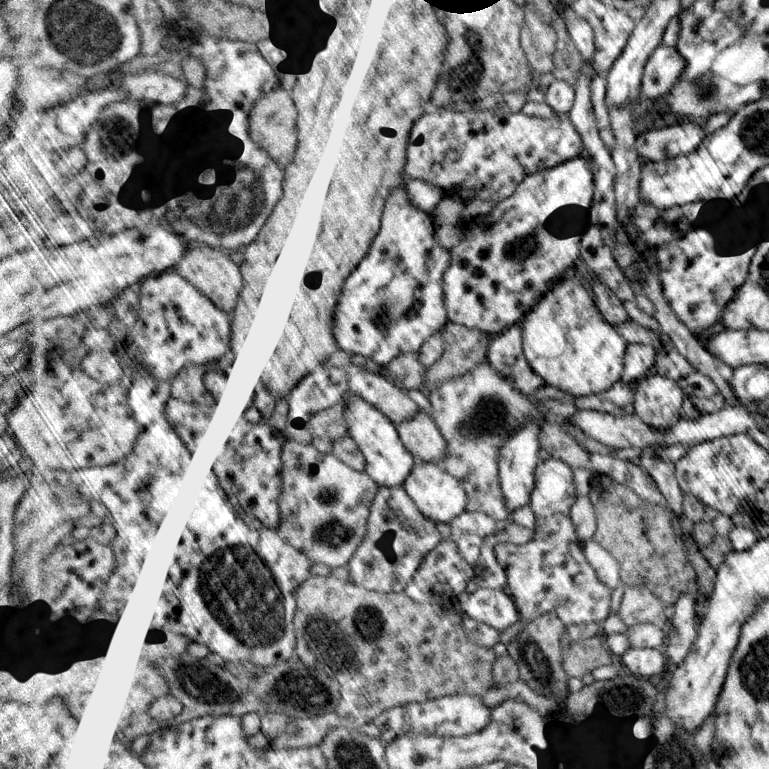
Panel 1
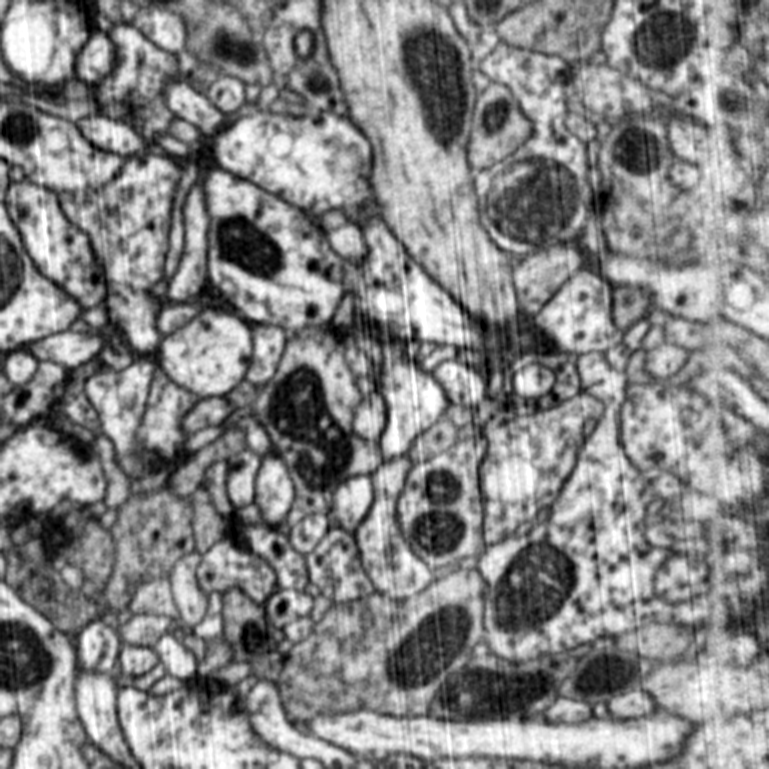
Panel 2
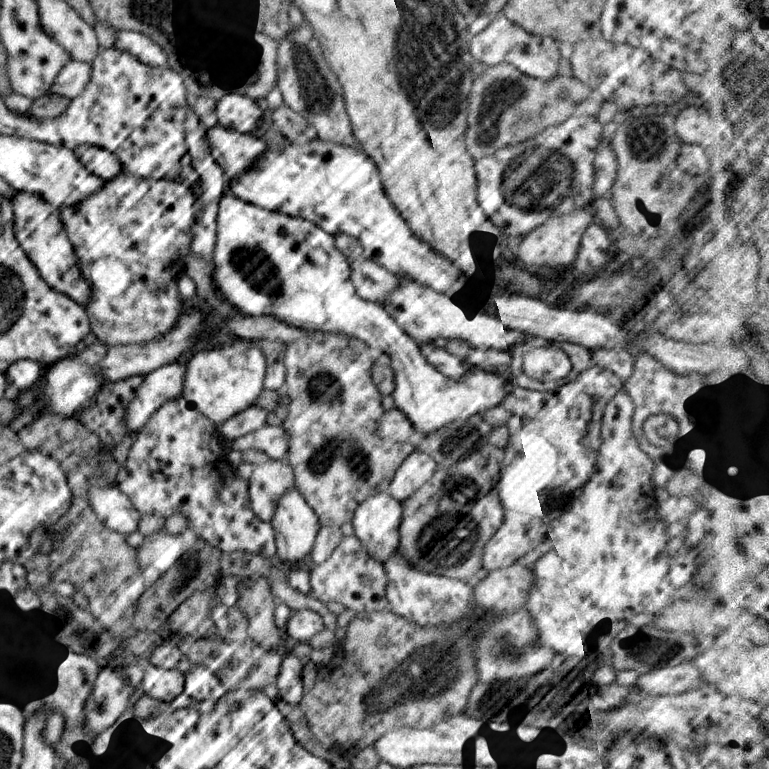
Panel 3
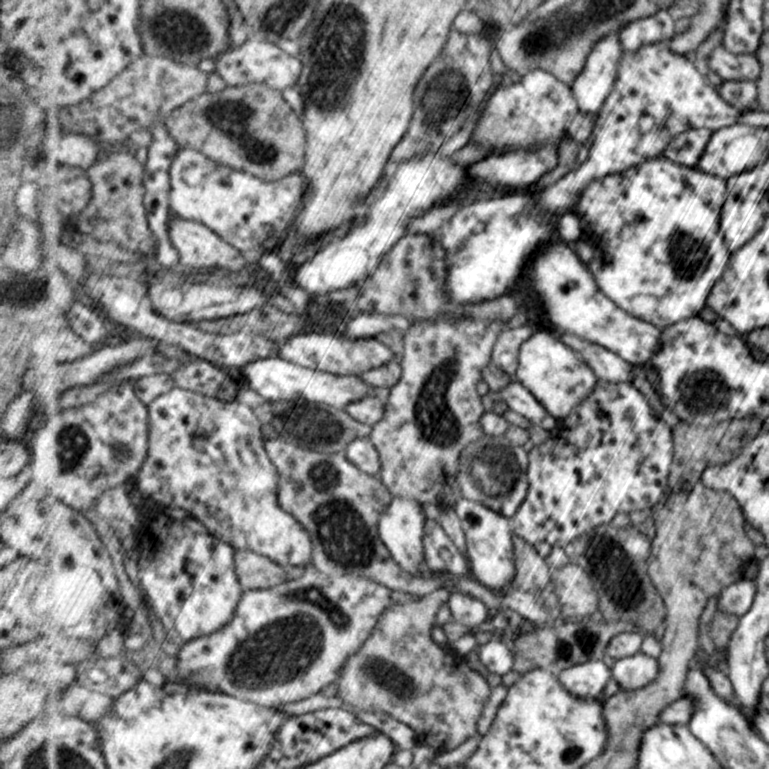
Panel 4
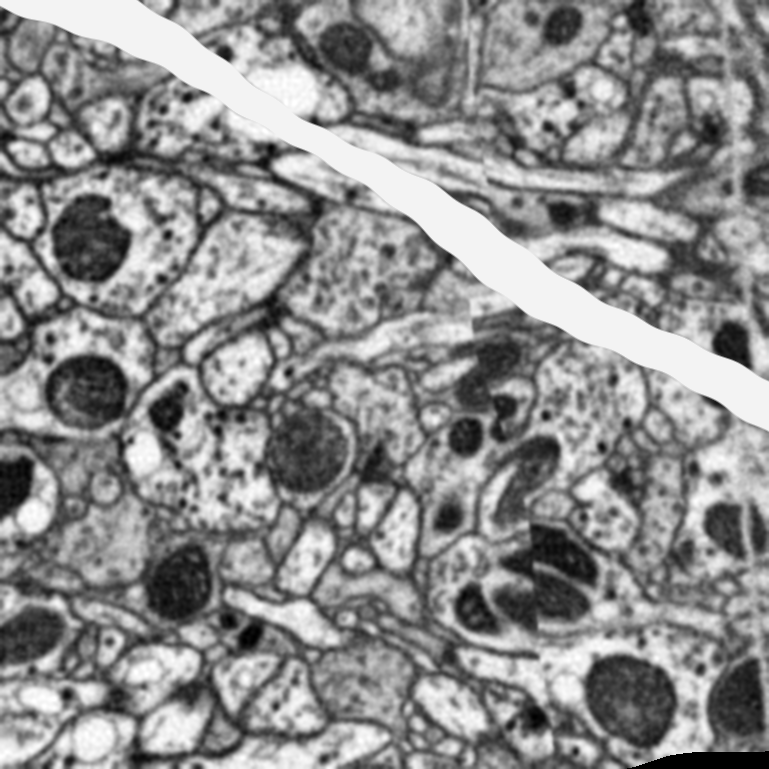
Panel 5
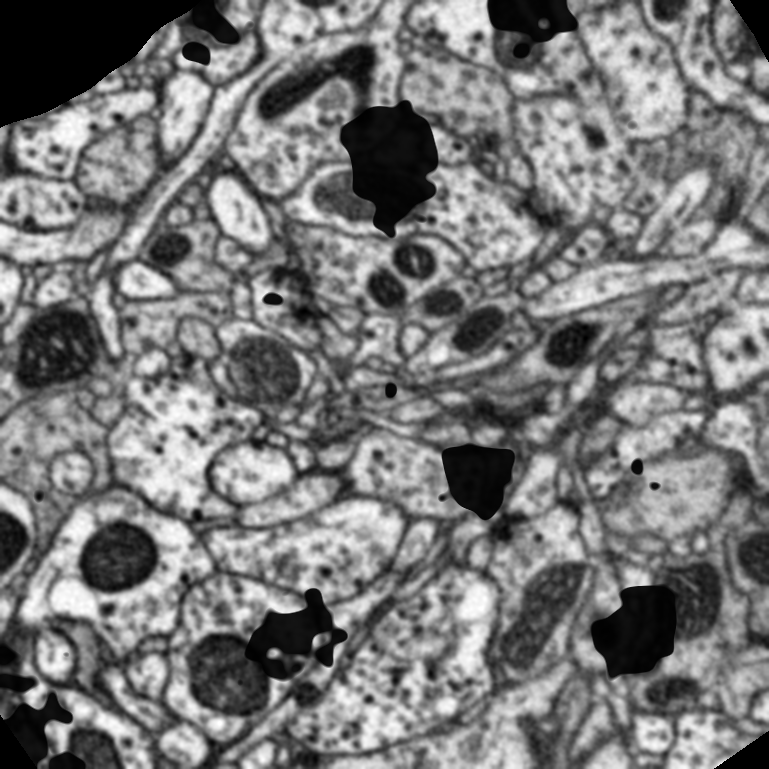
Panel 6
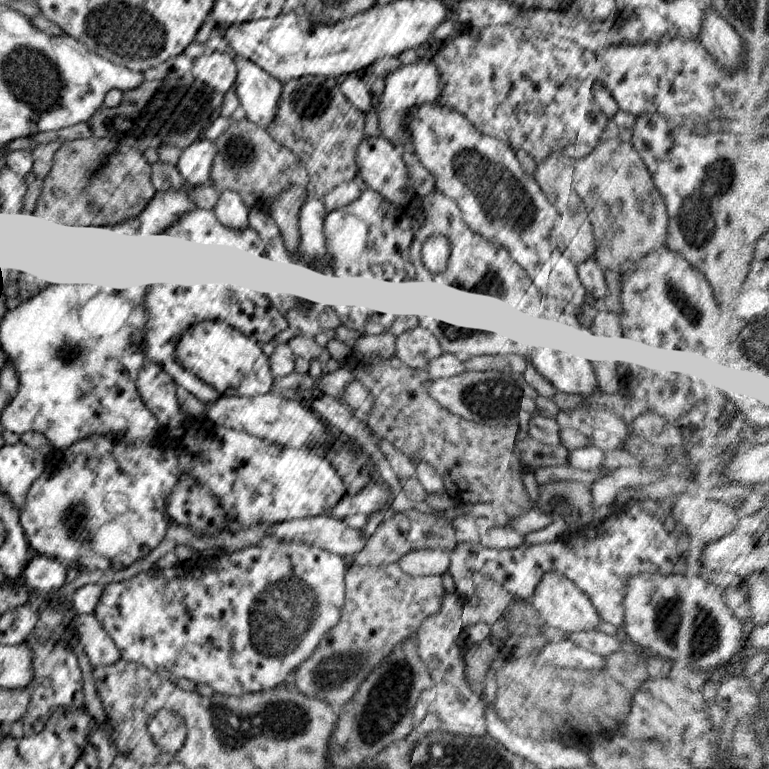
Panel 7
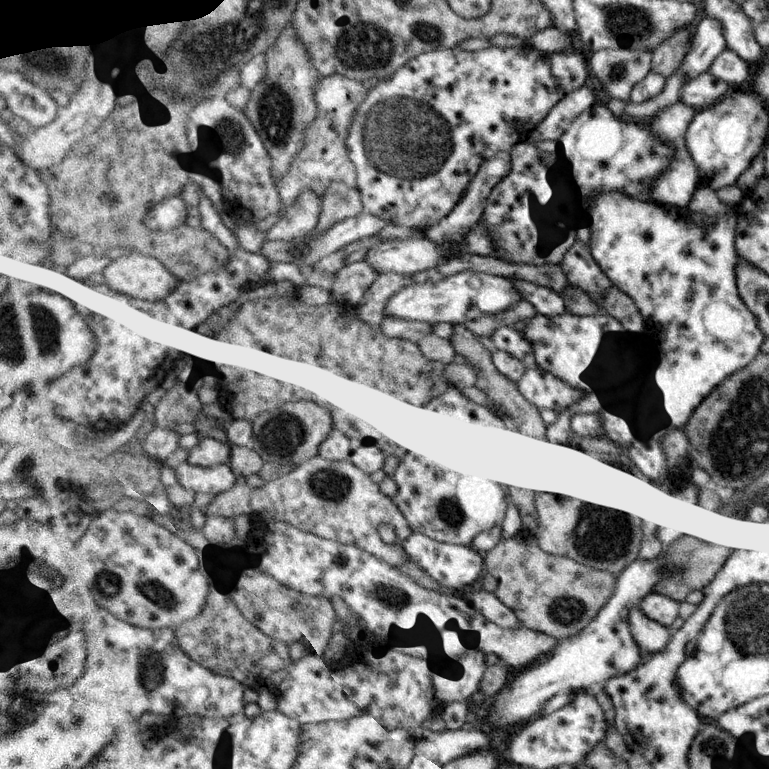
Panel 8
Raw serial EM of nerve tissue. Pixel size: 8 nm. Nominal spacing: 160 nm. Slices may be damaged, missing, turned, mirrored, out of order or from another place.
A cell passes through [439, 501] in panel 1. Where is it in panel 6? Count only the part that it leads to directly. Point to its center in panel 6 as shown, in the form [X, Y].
[236, 206]

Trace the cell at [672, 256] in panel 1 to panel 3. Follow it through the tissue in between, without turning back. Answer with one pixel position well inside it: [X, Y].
[38, 227]

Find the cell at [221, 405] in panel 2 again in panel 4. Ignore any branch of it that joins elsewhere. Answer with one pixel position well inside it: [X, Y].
[516, 397]

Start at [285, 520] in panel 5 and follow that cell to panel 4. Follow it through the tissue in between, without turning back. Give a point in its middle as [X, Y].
[531, 574]

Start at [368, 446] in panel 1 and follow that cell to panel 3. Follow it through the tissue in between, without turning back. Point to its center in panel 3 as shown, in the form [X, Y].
[261, 263]

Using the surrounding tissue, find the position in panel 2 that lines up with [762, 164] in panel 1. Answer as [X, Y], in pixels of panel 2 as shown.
[24, 157]

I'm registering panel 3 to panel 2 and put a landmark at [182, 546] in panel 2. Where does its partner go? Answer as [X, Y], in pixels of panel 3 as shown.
[201, 562]

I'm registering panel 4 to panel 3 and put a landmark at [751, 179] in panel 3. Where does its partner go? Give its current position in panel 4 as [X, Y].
[18, 206]

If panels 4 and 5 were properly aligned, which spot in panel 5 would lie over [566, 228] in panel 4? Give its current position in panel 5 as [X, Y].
[210, 212]

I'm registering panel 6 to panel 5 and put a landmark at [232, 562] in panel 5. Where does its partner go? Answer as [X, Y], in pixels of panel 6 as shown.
[123, 336]

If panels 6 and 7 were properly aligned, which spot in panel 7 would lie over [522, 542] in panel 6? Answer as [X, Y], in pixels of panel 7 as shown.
[385, 590]

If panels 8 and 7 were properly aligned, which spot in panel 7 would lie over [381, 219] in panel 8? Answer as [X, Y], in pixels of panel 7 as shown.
[341, 535]

